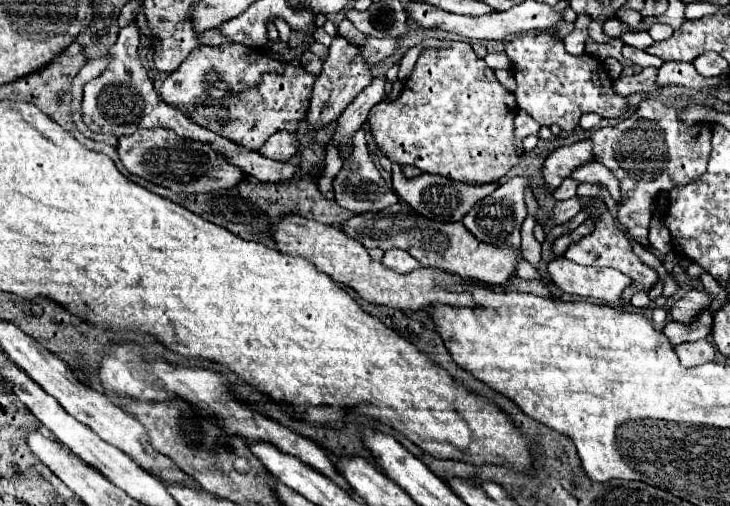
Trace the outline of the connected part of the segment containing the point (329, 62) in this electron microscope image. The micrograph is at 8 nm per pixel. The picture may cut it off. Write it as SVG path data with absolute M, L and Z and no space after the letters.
M325 19L323 23L323 29L335 37L335 41L331 43L329 47L329 57L323 61L323 69L321 73L317 75L315 79L315 85L313 85L313 97L311 97L311 107L309 107L309 113L307 113L307 121L309 121L309 127L317 129L317 127L323 127L335 119L339 119L339 115L345 111L345 107L357 97L359 91L363 91L369 81L373 79L371 75L371 69L369 65L365 63L363 55L357 46L350 44L343 37L337 37L335 33L335 27L331 21Z

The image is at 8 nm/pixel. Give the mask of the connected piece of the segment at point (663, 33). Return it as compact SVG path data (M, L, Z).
M655 23L651 29L649 29L649 35L653 37L653 41L665 41L669 35L673 33L673 29L665 23Z

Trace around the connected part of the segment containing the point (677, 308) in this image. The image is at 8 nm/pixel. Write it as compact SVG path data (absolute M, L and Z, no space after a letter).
M689 289L679 301L675 301L675 305L671 307L669 313L671 313L673 321L691 323L709 305L711 305L711 295L707 295L707 291Z

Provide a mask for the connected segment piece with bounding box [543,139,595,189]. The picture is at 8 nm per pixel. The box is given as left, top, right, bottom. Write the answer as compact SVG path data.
M583 139L577 141L569 147L559 147L555 149L545 165L543 165L543 177L545 183L549 187L559 187L563 183L563 179L567 179L577 167L583 167L587 163L593 163L595 155L593 155L593 141L591 139Z

